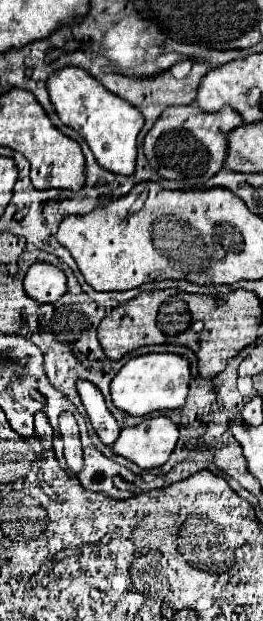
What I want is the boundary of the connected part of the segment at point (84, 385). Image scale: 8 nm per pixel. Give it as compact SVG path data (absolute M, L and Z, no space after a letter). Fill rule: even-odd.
M87 380L77 382L77 392L81 396L85 410L87 410L87 416L93 424L95 434L101 438L101 442L105 446L111 446L119 438L121 428L119 428L117 420L111 416L111 412L107 410L103 394L99 394L99 388Z

